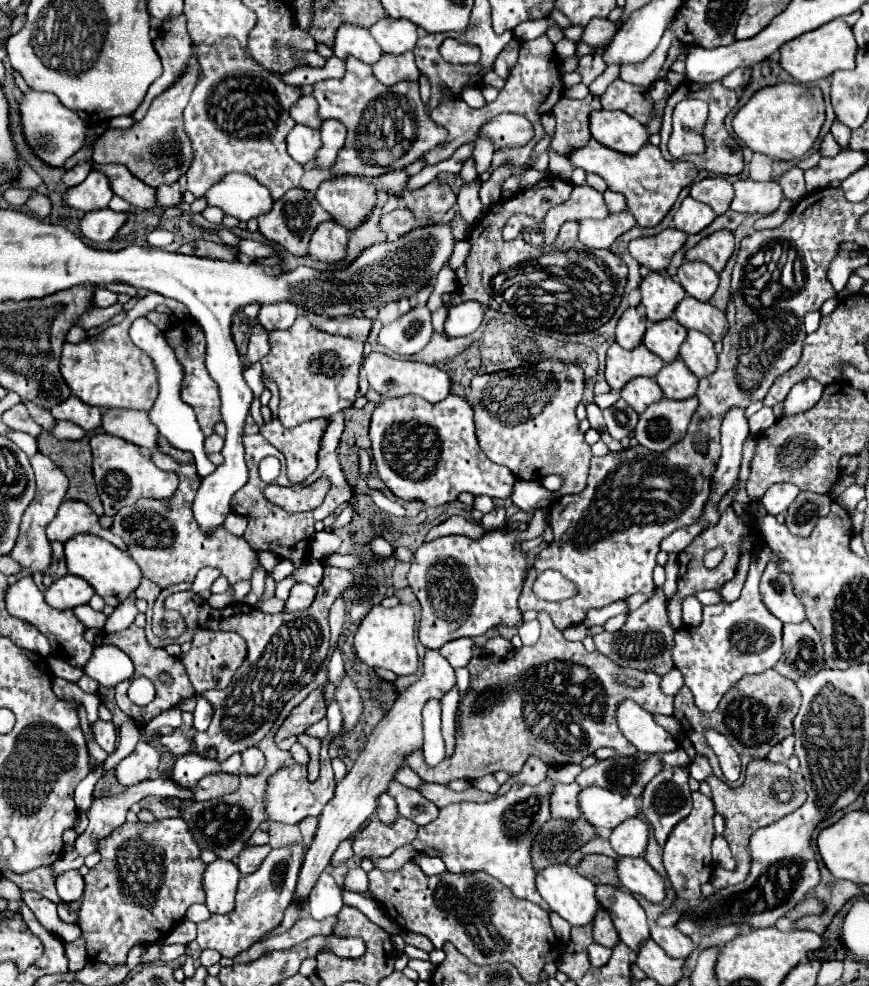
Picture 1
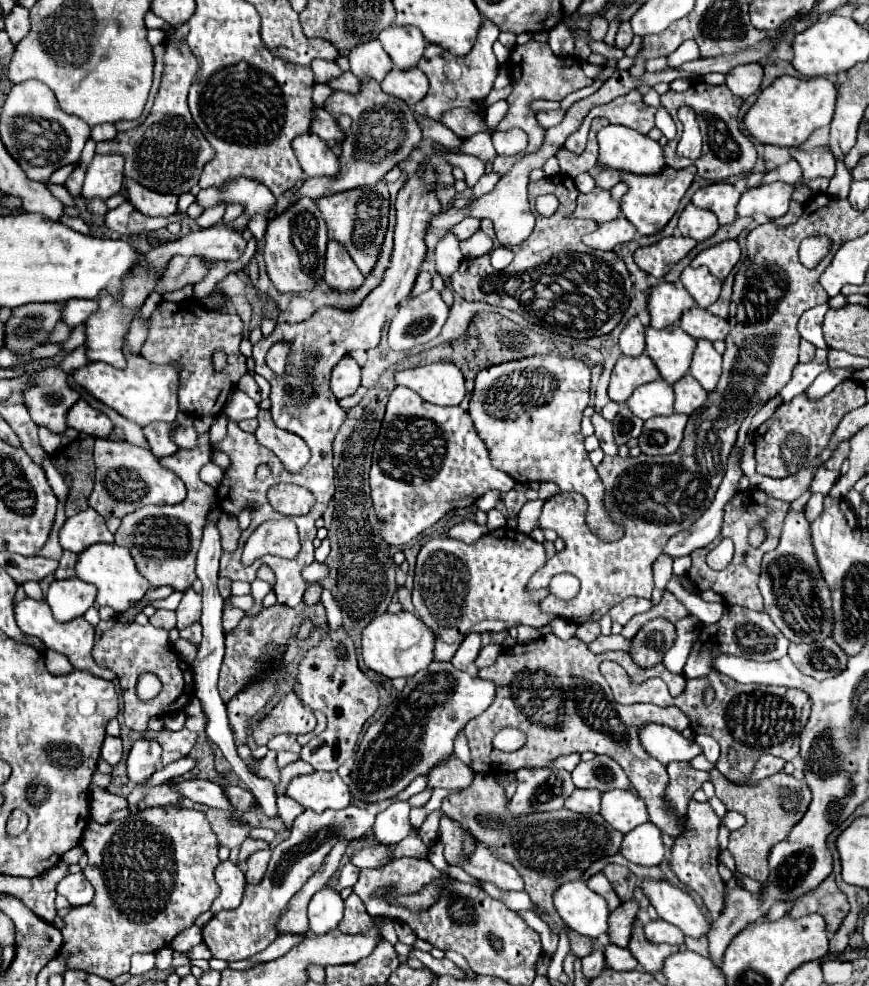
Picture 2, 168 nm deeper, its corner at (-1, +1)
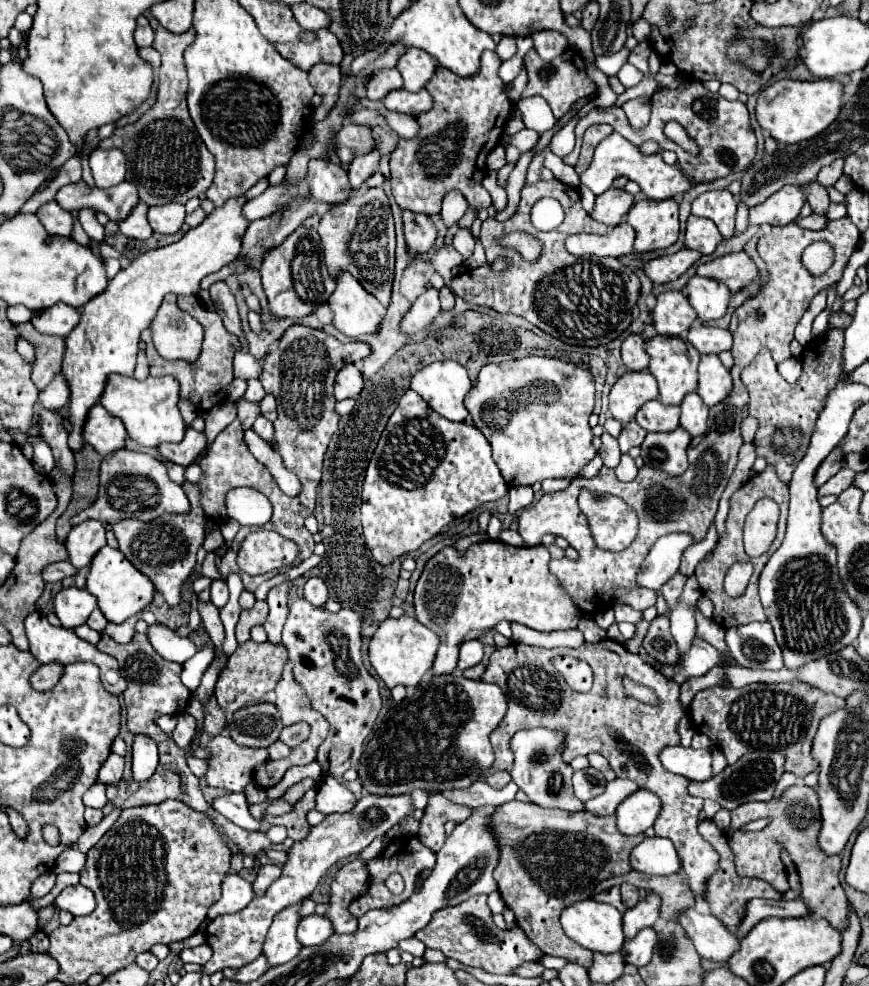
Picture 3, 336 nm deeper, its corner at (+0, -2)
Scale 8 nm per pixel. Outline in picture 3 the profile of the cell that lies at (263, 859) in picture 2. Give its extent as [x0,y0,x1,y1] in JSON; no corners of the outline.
[254,864,282,896]

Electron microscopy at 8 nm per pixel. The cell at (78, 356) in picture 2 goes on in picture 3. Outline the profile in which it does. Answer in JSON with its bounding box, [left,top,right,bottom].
[38,376,68,412]

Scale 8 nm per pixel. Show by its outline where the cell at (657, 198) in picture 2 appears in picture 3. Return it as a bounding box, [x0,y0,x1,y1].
[626,200,678,252]

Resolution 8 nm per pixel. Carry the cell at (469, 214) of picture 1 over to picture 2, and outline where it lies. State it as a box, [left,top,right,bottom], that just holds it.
[453,217,481,241]

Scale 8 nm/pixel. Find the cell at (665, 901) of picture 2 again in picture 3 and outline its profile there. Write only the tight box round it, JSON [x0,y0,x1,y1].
[678,908,740,962]

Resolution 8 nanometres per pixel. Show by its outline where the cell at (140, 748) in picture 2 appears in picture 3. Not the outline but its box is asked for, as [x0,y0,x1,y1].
[132,734,158,782]

